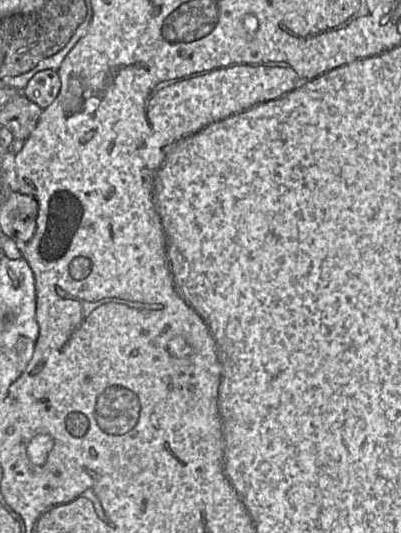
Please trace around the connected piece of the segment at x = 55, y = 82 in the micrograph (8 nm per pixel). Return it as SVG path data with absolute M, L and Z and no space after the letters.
M46 69L36 73L22 90L22 93L44 110L56 99L60 87L58 72Z

